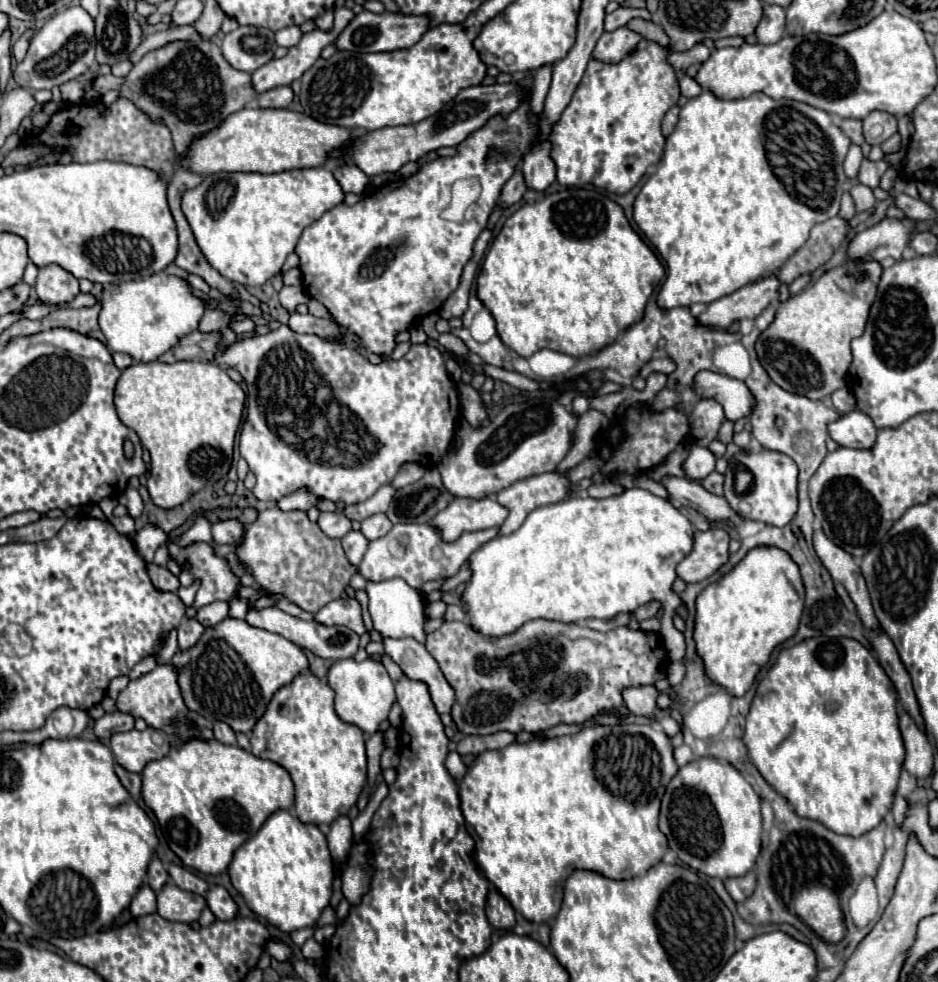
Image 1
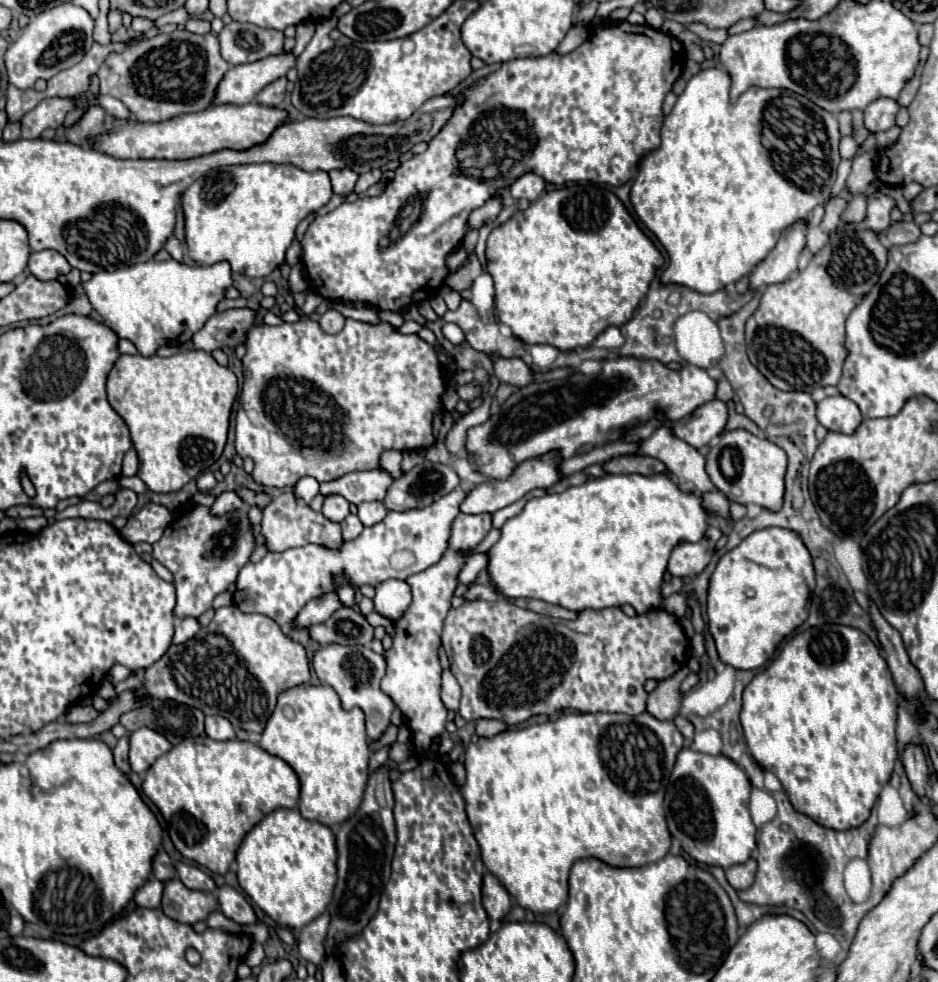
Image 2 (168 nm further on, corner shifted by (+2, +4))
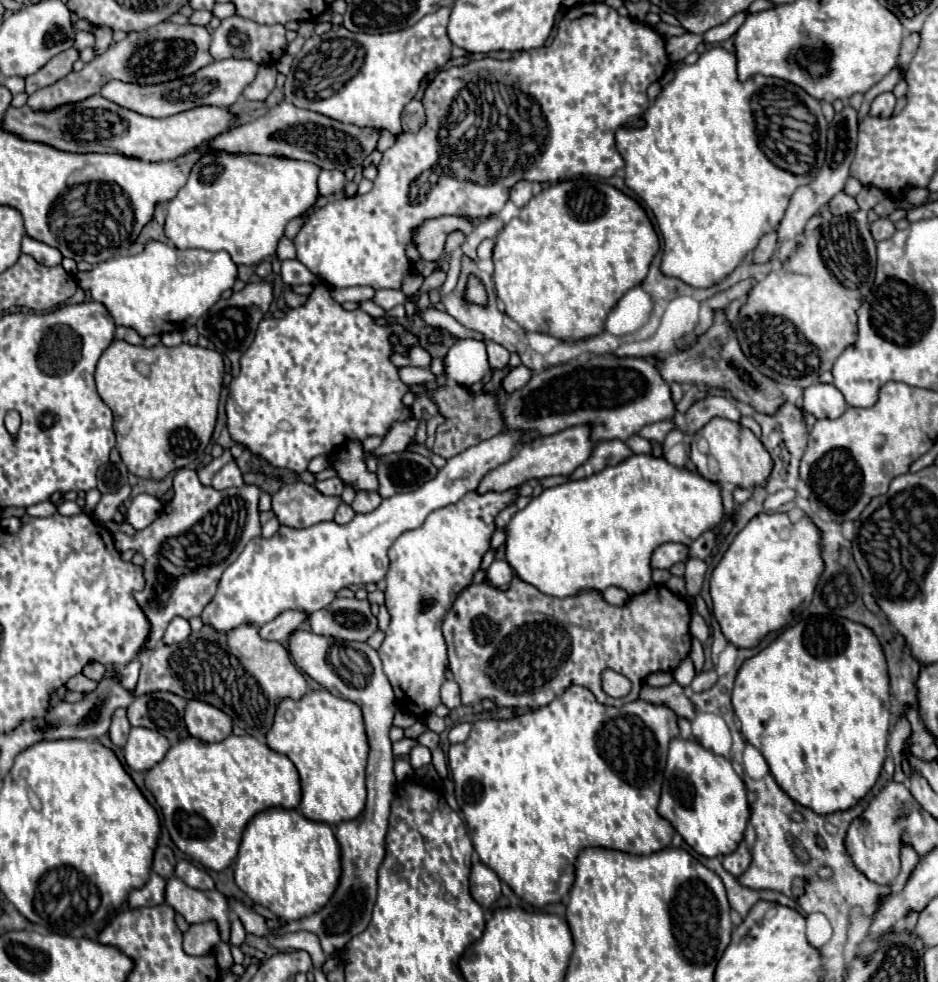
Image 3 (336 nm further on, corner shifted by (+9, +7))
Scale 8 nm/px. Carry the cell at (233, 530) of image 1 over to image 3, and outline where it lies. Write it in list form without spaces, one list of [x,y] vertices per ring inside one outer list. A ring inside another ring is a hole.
[[[234,461],[224,465],[212,479],[212,487],[216,491],[224,491],[224,489],[230,489],[230,487],[242,487],[242,485],[244,485],[242,473],[240,473],[240,469],[236,467]]]

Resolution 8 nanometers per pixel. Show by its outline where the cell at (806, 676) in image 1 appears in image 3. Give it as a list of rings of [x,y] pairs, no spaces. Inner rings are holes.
[[[814,617],[788,627],[740,667],[732,707],[740,719],[742,737],[760,749],[780,789],[818,815],[852,809],[880,777],[890,735],[890,683],[882,647],[874,633],[860,623]]]

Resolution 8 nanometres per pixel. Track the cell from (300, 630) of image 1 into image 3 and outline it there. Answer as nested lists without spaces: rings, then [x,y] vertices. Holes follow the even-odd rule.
[[[334,599],[328,607],[314,611],[312,613],[312,631],[316,635],[328,635],[334,639],[342,641],[366,641],[372,633],[376,633],[376,617],[372,621],[370,613],[370,603],[368,601],[358,601],[358,599]]]

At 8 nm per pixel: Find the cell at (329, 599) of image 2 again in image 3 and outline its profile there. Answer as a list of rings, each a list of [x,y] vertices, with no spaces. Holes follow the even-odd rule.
[[[284,611],[264,627],[260,627],[260,635],[268,641],[286,643],[286,639],[308,619],[310,615],[304,611]]]

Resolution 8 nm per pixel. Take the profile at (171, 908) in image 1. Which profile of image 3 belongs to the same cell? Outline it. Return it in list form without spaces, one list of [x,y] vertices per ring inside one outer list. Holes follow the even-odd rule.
[[[170,877],[166,881],[166,903],[176,913],[180,913],[188,923],[202,923],[208,919],[216,919],[216,923],[220,923],[222,939],[228,941],[230,937],[228,903],[226,897],[216,889],[212,891],[190,889],[178,877]]]

